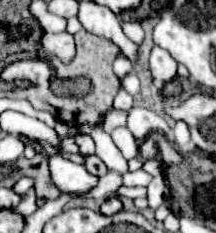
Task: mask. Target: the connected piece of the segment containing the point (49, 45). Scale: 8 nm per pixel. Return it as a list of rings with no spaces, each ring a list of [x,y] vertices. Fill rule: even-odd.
[[[44,32],[42,34],[42,46],[44,46],[44,50],[48,50],[54,56],[62,58],[64,62],[72,60],[74,52],[76,52],[74,50],[74,38],[68,32],[58,32],[58,34]]]

